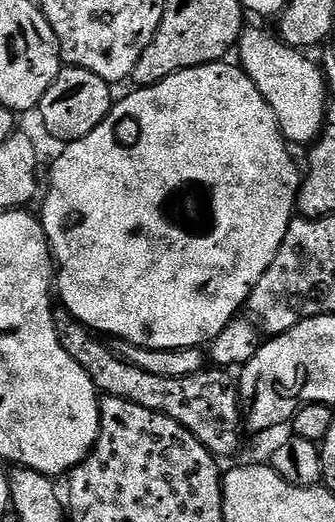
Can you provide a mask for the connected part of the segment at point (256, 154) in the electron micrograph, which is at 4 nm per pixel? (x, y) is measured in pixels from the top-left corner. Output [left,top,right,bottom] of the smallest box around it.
[40,63,303,349]

